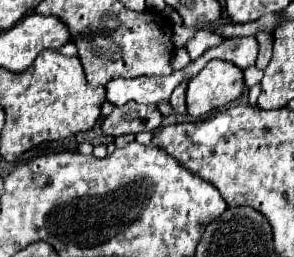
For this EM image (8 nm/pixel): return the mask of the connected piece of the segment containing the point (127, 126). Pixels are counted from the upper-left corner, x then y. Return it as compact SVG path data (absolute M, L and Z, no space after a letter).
M126 103L122 107L114 107L114 111L104 119L102 131L106 135L118 137L126 133L140 133L140 131L154 131L162 123L162 115L154 105L140 105L140 103Z

